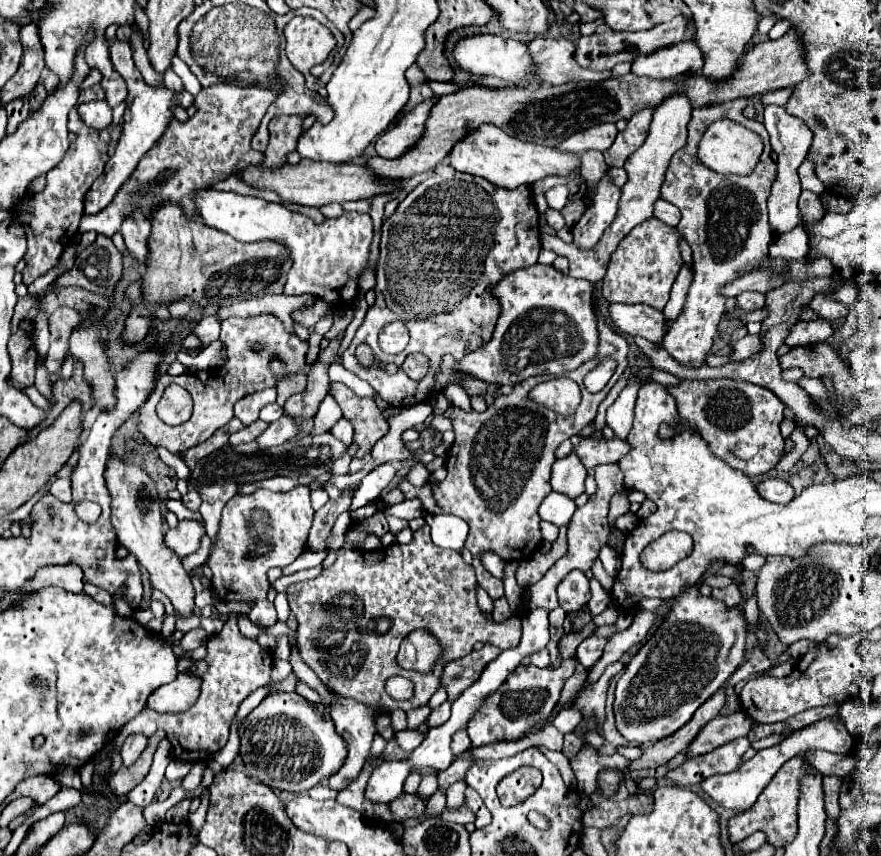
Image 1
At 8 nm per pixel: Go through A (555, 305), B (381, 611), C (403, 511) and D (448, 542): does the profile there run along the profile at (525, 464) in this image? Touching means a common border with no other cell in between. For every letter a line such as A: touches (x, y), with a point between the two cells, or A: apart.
A: touches (597, 344)
B: touches (475, 574)
C: touches (417, 498)
D: touches (459, 518)

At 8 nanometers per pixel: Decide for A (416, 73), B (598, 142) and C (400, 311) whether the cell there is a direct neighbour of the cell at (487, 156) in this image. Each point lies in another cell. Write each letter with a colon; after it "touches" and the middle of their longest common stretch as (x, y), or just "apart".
A: apart
B: touches (567, 151)
C: touches (487, 180)

